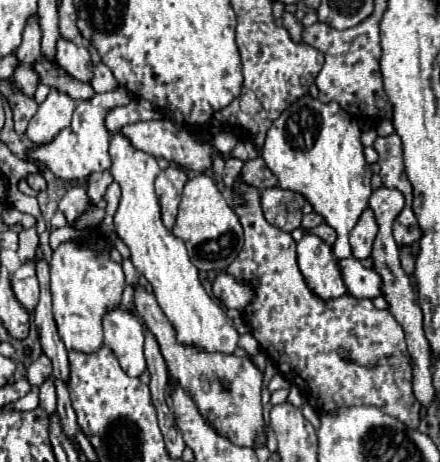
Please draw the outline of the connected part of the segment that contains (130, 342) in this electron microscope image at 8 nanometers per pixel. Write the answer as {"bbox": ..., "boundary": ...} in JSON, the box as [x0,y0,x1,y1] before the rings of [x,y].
{"bbox":[104,307,146,377],"boundary":[[[114,307],[106,311],[104,319],[104,345],[114,351],[122,369],[132,375],[140,377],[146,369],[144,359],[144,325],[140,319],[122,307]]]}

